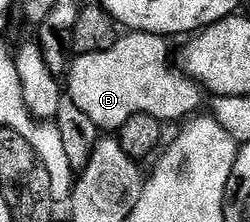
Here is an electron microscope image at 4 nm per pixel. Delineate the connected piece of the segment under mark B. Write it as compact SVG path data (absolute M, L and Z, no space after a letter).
M126 32L107 51L74 56L67 74L67 97L102 131L120 130L131 115L155 115L163 123L184 122L198 112L203 90L169 58L169 44L159 33Z

